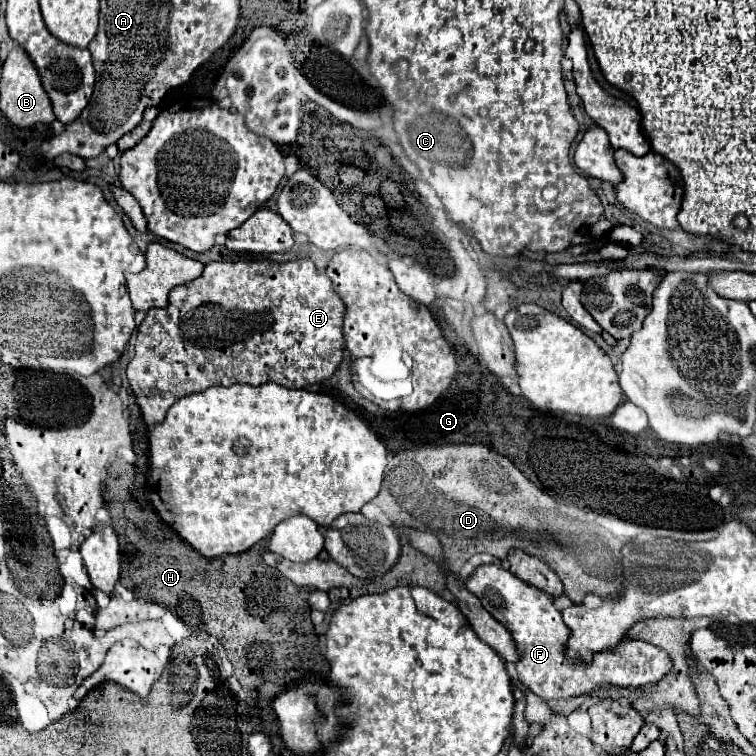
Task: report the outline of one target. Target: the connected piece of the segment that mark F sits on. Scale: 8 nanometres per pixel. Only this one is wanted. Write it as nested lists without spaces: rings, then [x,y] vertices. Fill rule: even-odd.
[[[481,565],[473,571],[467,581],[467,589],[477,595],[483,607],[499,621],[511,637],[515,639],[515,649],[519,651],[519,661],[515,669],[519,679],[541,699],[571,699],[579,695],[589,695],[601,687],[643,687],[647,683],[657,683],[673,669],[673,661],[661,647],[649,641],[623,639],[607,651],[595,653],[595,663],[591,667],[579,667],[579,663],[567,663],[563,655],[563,643],[569,641],[571,631],[563,625],[563,615],[555,607],[555,601],[545,591],[519,581],[509,569],[499,565]]]

